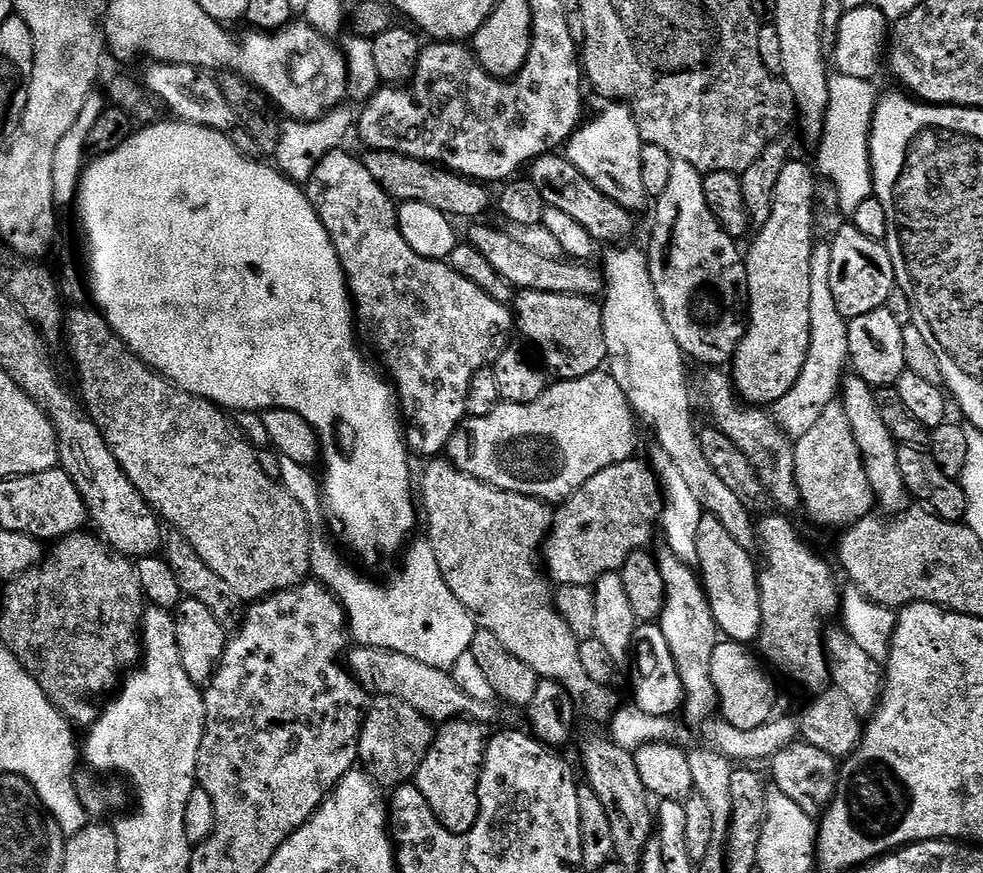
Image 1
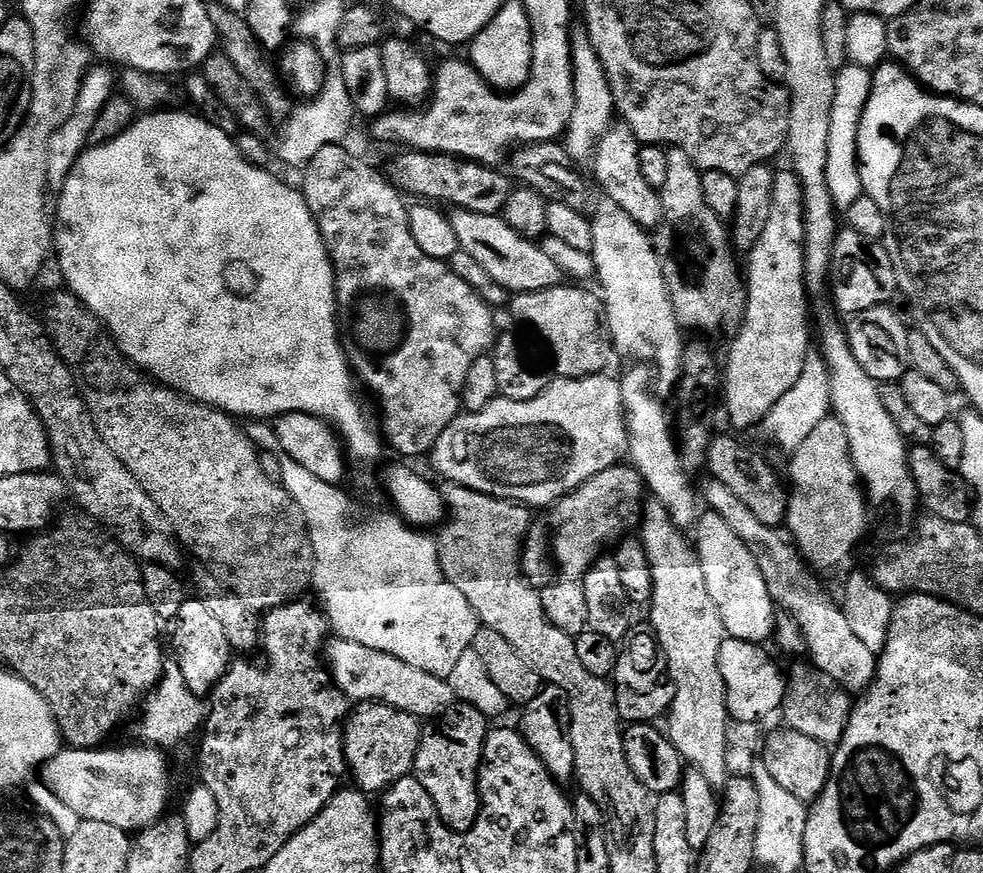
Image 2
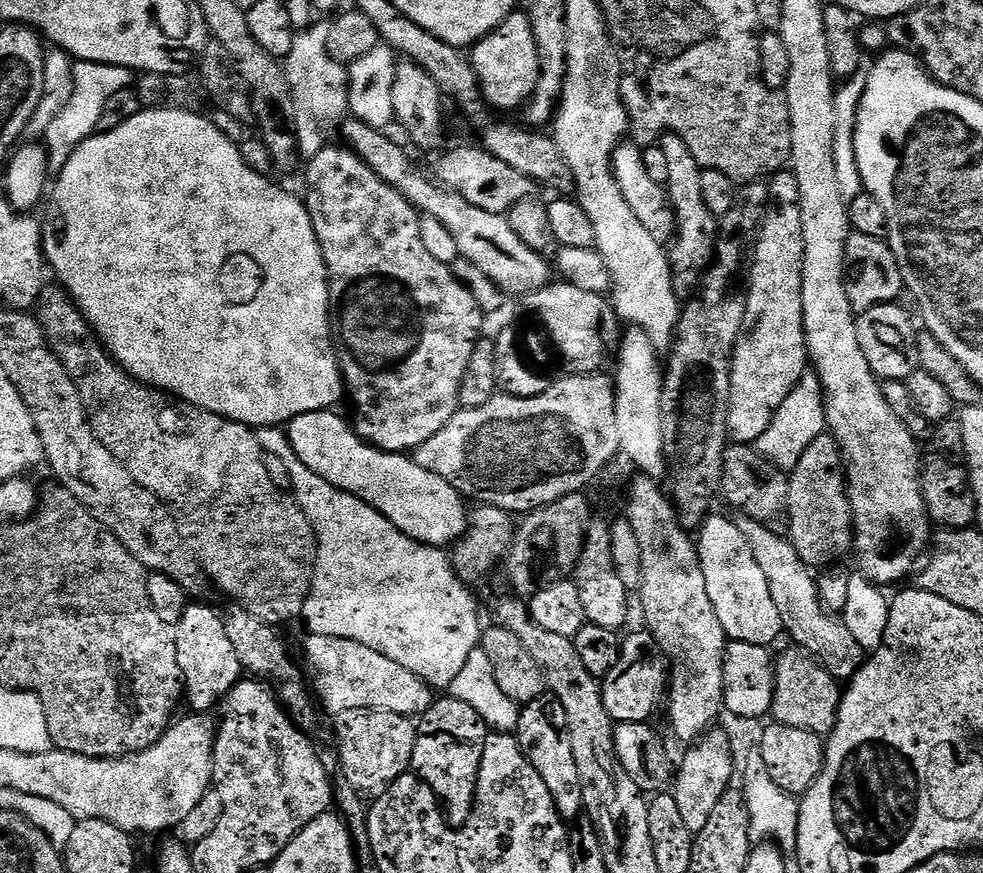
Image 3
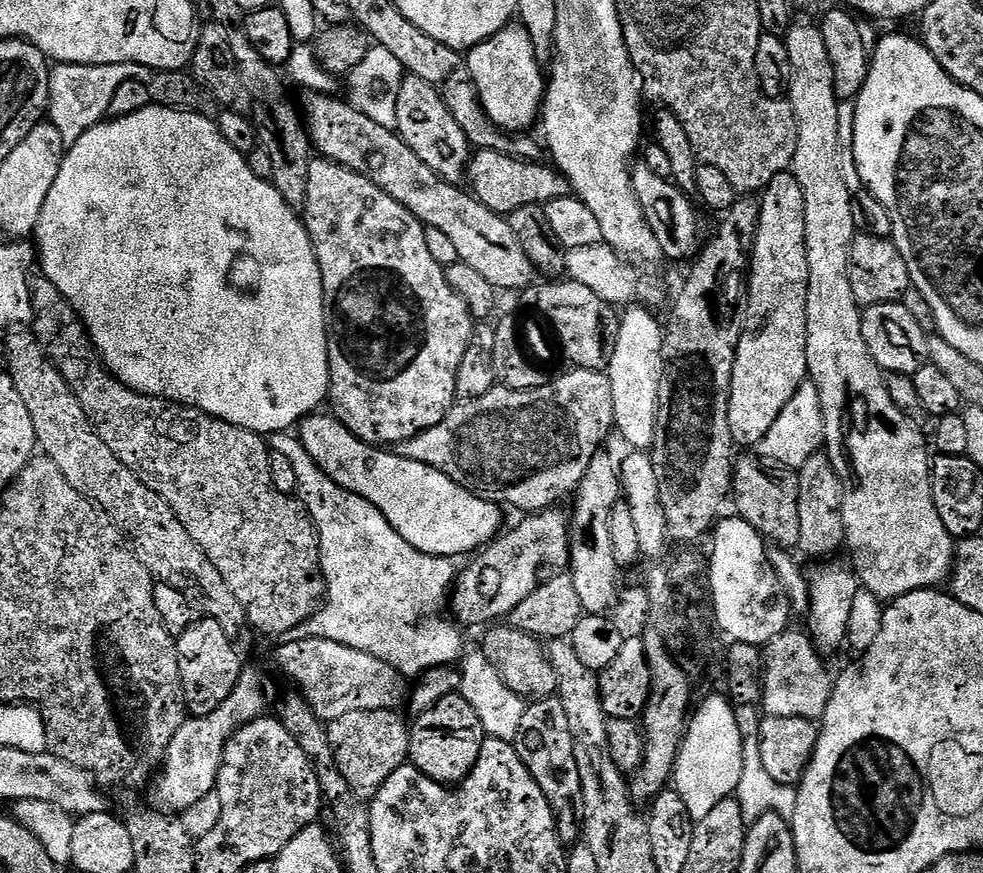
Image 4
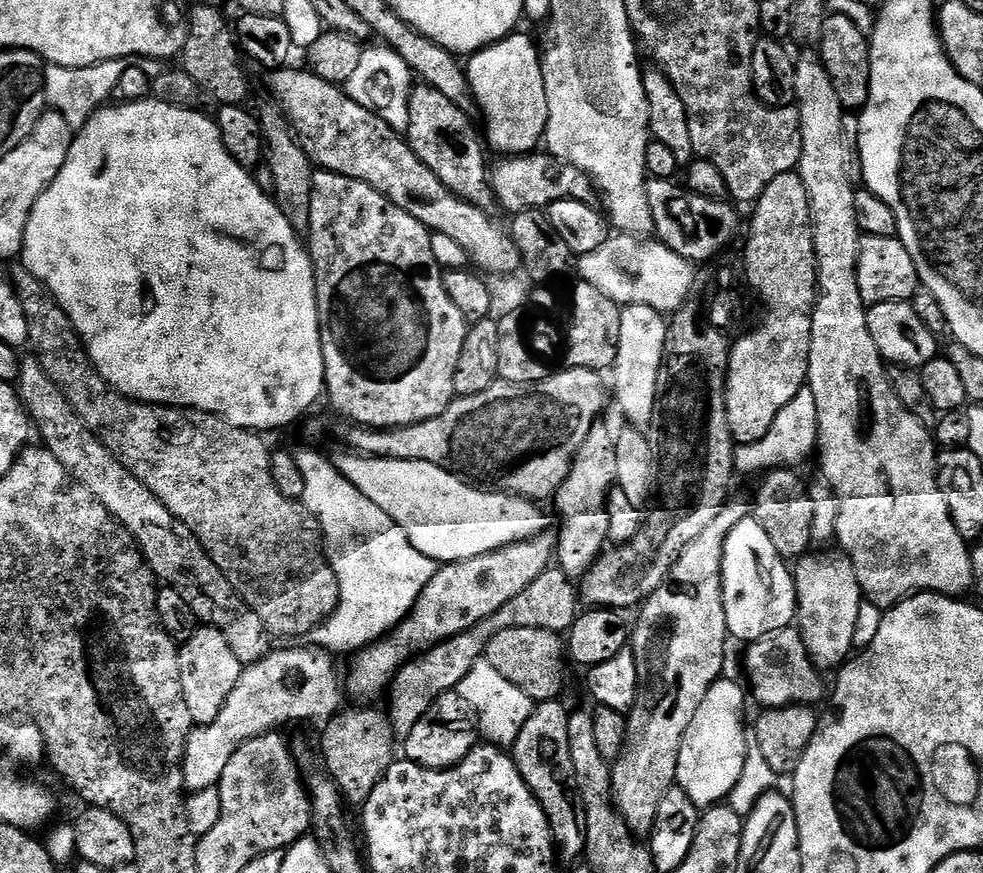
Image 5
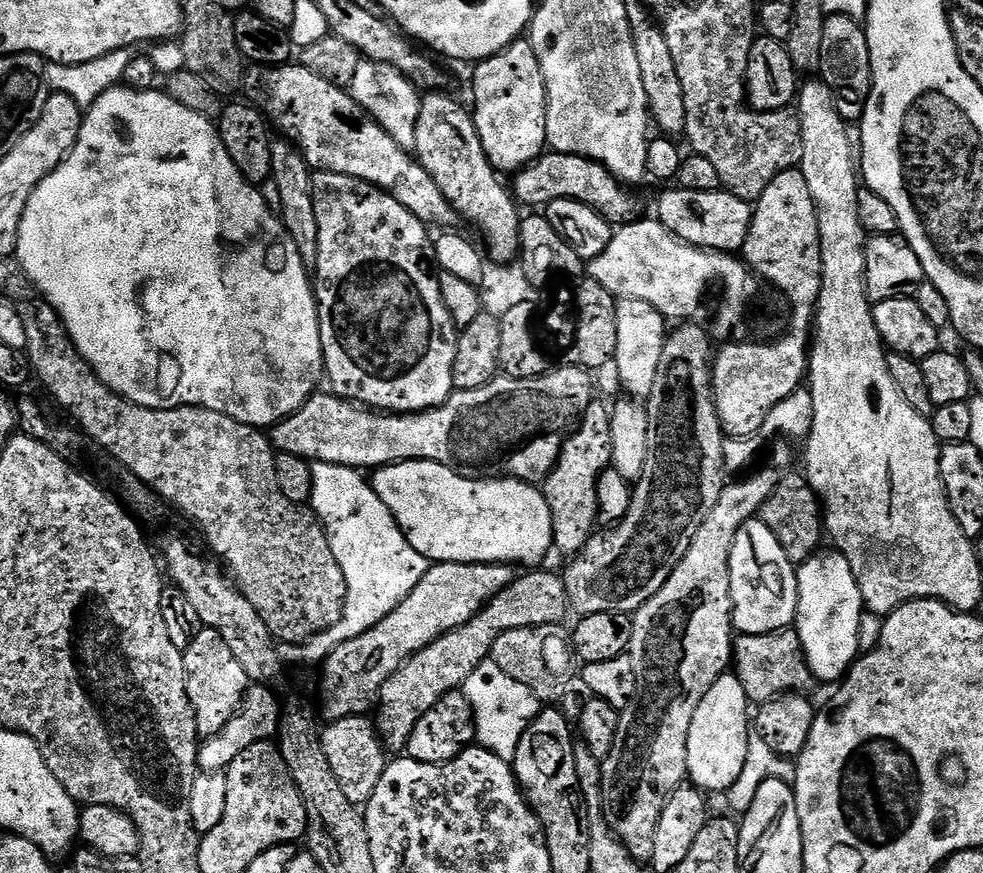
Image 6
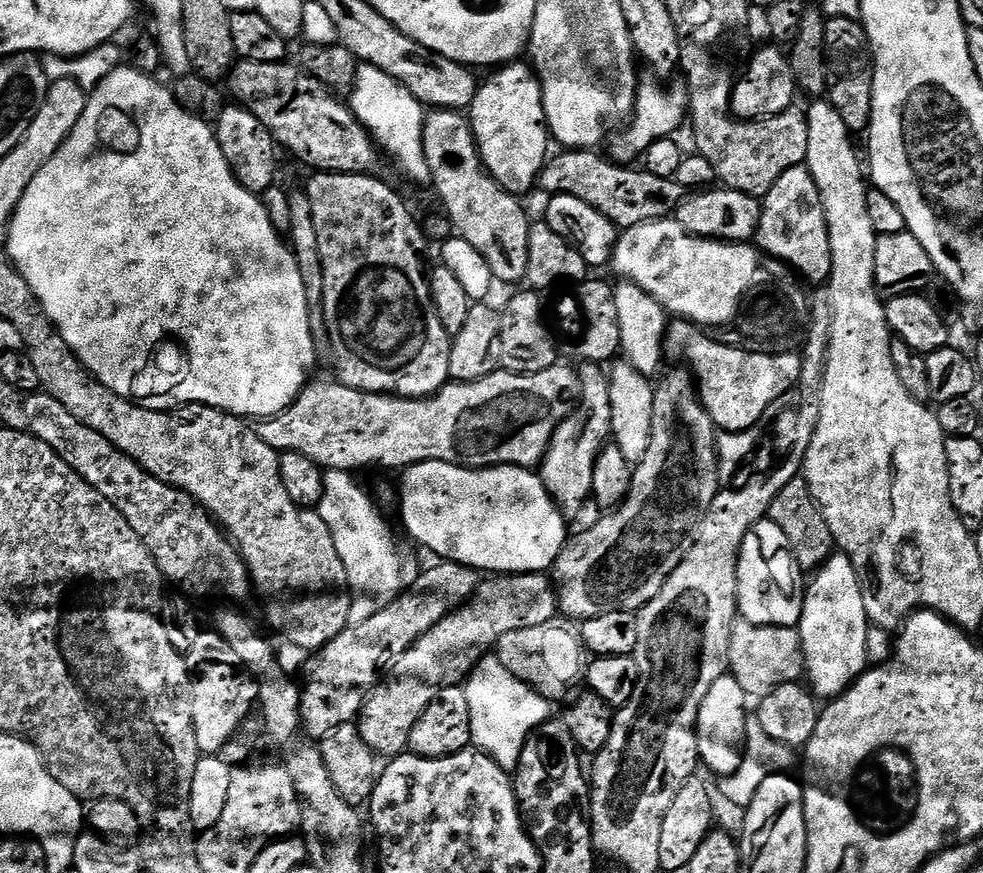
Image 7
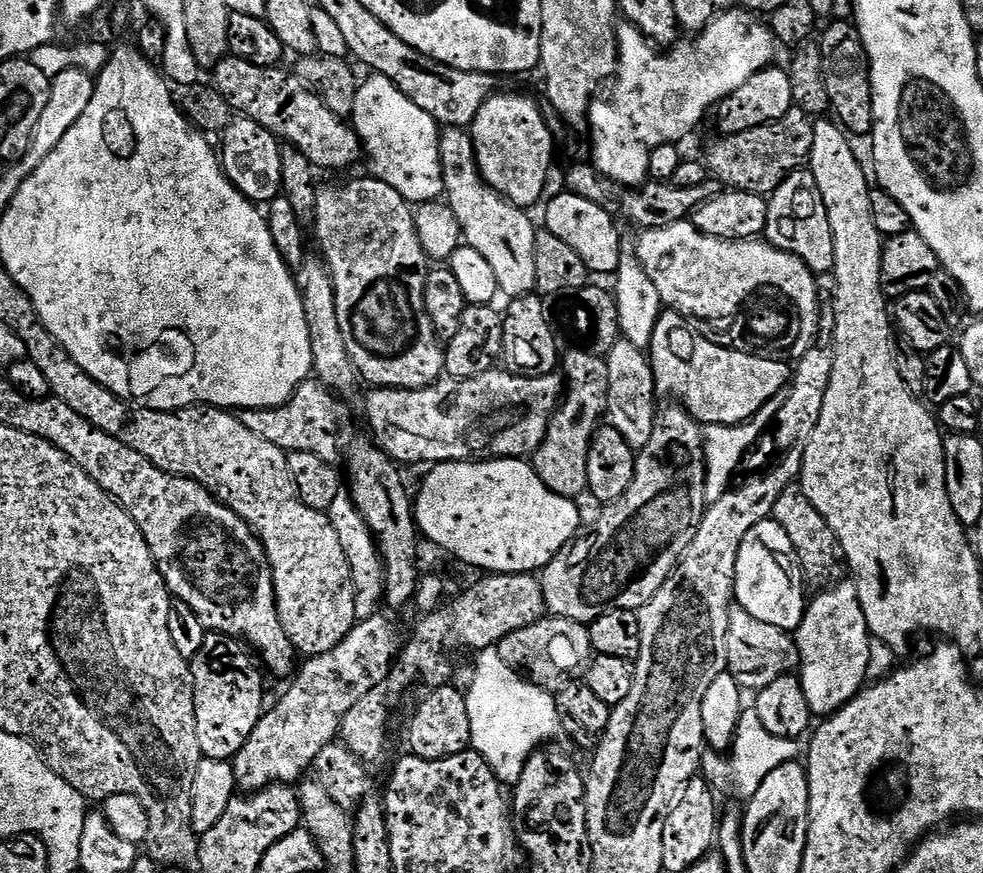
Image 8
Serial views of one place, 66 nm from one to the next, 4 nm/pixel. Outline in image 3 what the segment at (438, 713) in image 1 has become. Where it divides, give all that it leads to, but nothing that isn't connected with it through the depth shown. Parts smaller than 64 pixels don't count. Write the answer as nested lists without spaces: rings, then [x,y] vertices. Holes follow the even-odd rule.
[[[312,636],[310,642],[316,651],[308,656],[316,671],[314,696],[325,713],[335,717],[346,710],[386,710],[390,714],[419,718],[432,704],[433,686],[418,674],[398,666],[393,659],[386,658],[386,654],[349,638]]]

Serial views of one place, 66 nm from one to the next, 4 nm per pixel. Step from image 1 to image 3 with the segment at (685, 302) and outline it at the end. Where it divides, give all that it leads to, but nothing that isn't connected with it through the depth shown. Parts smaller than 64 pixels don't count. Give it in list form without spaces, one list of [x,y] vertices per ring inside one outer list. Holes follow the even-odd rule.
[[[666,132],[660,137],[658,147],[662,150],[662,155],[668,159],[666,187],[668,200],[672,209],[676,211],[676,234],[668,252],[668,260],[672,264],[672,284],[676,287],[677,293],[695,293],[716,254],[718,217],[706,210],[706,202],[702,198],[704,169],[694,158],[694,154],[690,154],[686,142],[682,142],[682,138],[675,132]]]

